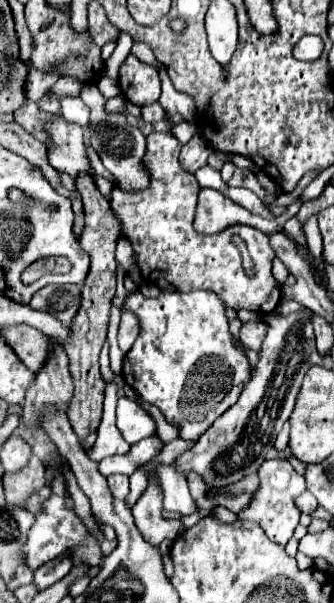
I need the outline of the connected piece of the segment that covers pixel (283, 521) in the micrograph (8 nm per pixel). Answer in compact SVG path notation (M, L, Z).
M272 458L272 460L266 460L260 470L258 470L258 478L260 478L260 486L258 490L254 492L250 504L247 508L244 508L238 518L241 521L250 521L260 524L264 528L264 532L268 534L268 538L276 544L286 544L292 534L294 534L294 528L298 526L298 518L300 518L300 510L296 506L296 498L306 490L306 484L304 484L304 477L300 476L292 464L284 458Z

